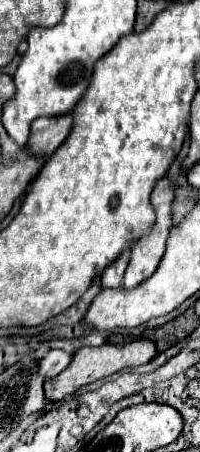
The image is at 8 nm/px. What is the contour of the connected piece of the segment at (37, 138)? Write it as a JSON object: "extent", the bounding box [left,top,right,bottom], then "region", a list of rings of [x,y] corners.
{"extent":[29,114,73,154],"region":[[[63,114],[63,116],[41,116],[31,124],[31,136],[29,136],[29,146],[33,154],[53,154],[57,146],[67,138],[73,126],[73,116]]]}

